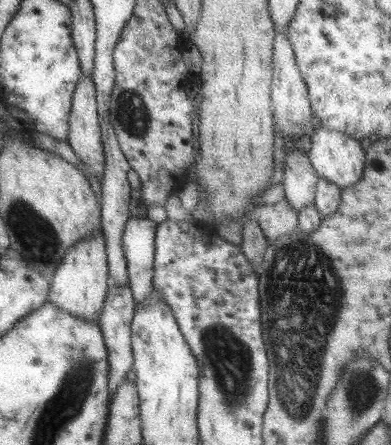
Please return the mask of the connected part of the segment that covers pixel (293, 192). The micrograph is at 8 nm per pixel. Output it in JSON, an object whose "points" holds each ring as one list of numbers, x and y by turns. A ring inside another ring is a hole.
{"points":[[297,151,291,155,286,153,283,178,285,199,292,205,292,209,296,213,300,213,302,209,315,204,318,181,319,176,313,170,309,157]]}

